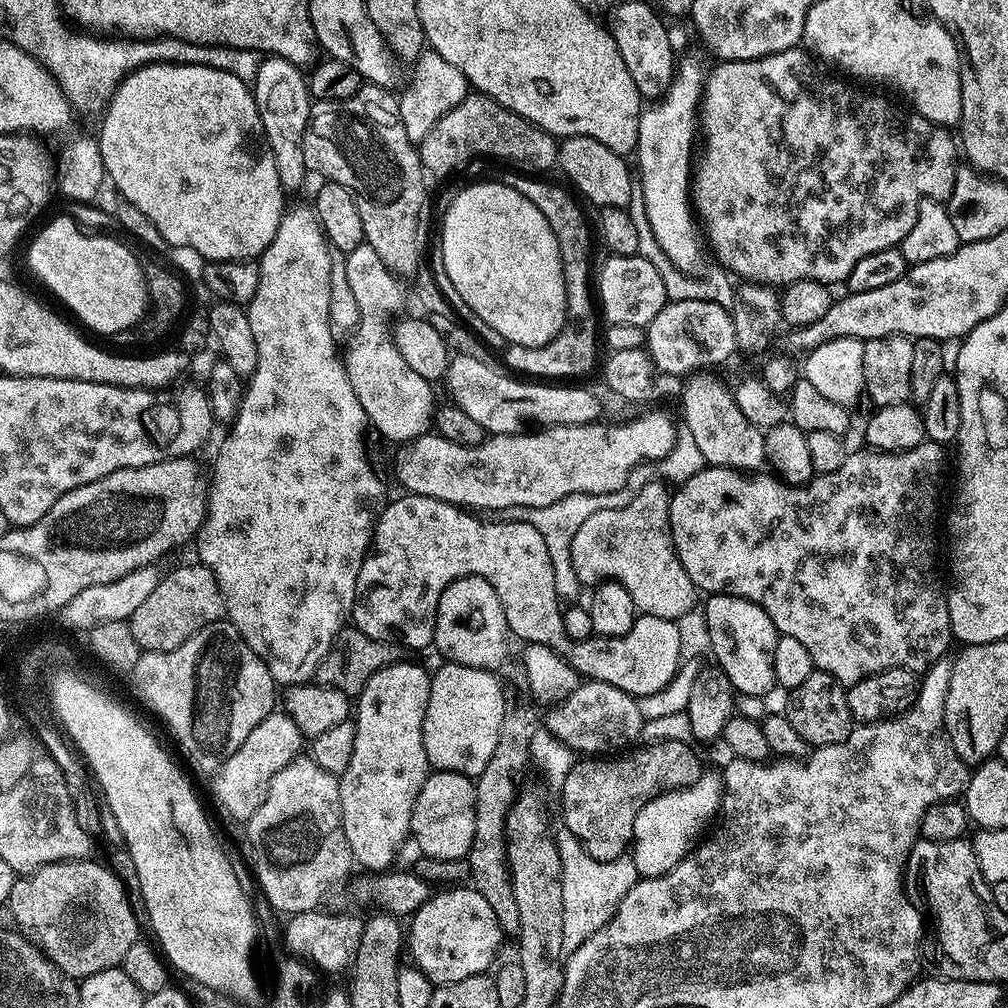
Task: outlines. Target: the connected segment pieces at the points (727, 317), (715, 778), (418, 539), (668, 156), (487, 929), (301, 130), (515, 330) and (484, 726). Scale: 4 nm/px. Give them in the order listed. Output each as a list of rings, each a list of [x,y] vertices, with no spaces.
[[[674,300],[665,304],[664,309],[647,326],[646,351],[652,357],[652,363],[656,365],[657,373],[668,376],[687,377],[695,370],[702,370],[708,360],[720,364],[723,360],[728,360],[731,356],[737,355],[736,335],[734,334],[734,322],[729,309],[714,302],[708,301],[678,301]]]
[[[704,770],[693,784],[662,792],[646,802],[646,806],[638,810],[638,818],[634,818],[634,834],[630,845],[630,855],[637,873],[644,878],[661,876],[683,862],[705,835],[704,827],[712,819],[717,819],[722,808],[723,794],[721,773]]]
[[[400,494],[396,501],[385,503],[383,510],[376,517],[376,526],[372,530],[372,546],[371,554],[364,557],[362,562],[362,570],[358,570],[358,578],[356,579],[356,597],[352,603],[352,611],[350,613],[351,623],[358,630],[362,630],[362,634],[370,634],[370,638],[378,638],[379,640],[391,640],[405,649],[424,648],[431,645],[434,641],[434,630],[436,629],[436,611],[438,610],[438,602],[442,590],[446,590],[446,586],[451,580],[457,580],[459,576],[481,576],[486,578],[494,586],[496,593],[500,595],[502,602],[502,610],[506,614],[506,622],[508,623],[509,633],[513,637],[516,636],[520,642],[524,644],[541,644],[542,646],[550,646],[556,653],[571,665],[575,671],[584,678],[590,680],[601,680],[610,686],[614,686],[618,690],[622,690],[626,694],[634,697],[649,696],[658,690],[666,687],[666,685],[674,678],[676,671],[682,666],[680,660],[680,627],[681,625],[675,620],[667,620],[666,618],[654,618],[647,614],[637,615],[634,626],[626,634],[621,636],[597,636],[592,635],[589,640],[571,640],[566,634],[566,626],[562,626],[562,601],[558,590],[554,586],[554,562],[550,562],[550,550],[546,546],[545,539],[534,525],[529,524],[527,519],[520,520],[500,520],[497,524],[483,524],[478,520],[471,511],[461,510],[455,504],[447,504],[433,496],[413,496],[411,494]]]
[[[683,64],[679,65],[673,75],[668,91],[653,103],[657,104],[641,111],[634,153],[634,159],[640,163],[638,188],[644,192],[646,216],[660,246],[673,258],[688,252],[686,245],[676,245],[676,232],[692,232],[698,228],[694,208],[690,203],[690,177],[694,172],[692,138],[698,134],[698,105],[706,79],[698,65]]]
[[[452,886],[437,891],[410,916],[410,922],[412,929],[407,929],[406,940],[409,950],[412,950],[411,959],[433,985],[453,984],[462,982],[462,978],[483,976],[497,963],[496,951],[502,939],[500,923],[486,898],[471,886]]]
[[[280,57],[263,59],[254,81],[254,95],[260,121],[264,127],[264,137],[268,140],[278,166],[278,178],[285,193],[292,194],[310,176],[304,157],[304,135],[310,119],[310,93],[308,82],[297,65]]]
[[[503,182],[497,184],[472,184],[465,187],[456,198],[450,202],[448,208],[443,209],[444,225],[438,229],[438,236],[444,240],[444,265],[443,271],[448,272],[453,286],[458,288],[460,297],[472,309],[473,313],[482,318],[488,327],[496,328],[498,334],[508,344],[522,344],[525,346],[535,346],[550,342],[554,336],[560,332],[562,321],[568,317],[568,303],[566,302],[566,282],[562,279],[560,270],[560,255],[558,254],[558,242],[552,239],[550,226],[542,218],[542,210],[534,206],[534,202],[523,199],[518,193]]]
[[[451,662],[441,665],[437,672],[431,673],[430,698],[426,706],[426,718],[422,722],[422,742],[426,746],[426,758],[433,769],[475,778],[482,774],[482,770],[486,770],[486,762],[490,762],[490,754],[494,754],[494,746],[498,742],[498,730],[502,727],[502,718],[506,711],[504,688],[495,671]]]

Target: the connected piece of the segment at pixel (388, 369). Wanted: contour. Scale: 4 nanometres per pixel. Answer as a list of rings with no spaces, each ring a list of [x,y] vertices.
[[[378,330],[374,338],[356,341],[348,354],[345,354],[344,361],[345,372],[350,378],[354,394],[374,430],[376,428],[392,442],[406,444],[431,429],[436,409],[433,385],[407,365],[389,333]]]

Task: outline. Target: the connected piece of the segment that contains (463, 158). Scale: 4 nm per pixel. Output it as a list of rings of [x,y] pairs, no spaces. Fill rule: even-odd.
[[[470,94],[462,102],[458,102],[458,106],[454,106],[454,110],[450,110],[449,112],[447,112],[447,114],[444,115],[441,118],[441,120],[437,122],[435,126],[432,127],[430,132],[426,134],[424,140],[419,141],[418,151],[420,153],[420,162],[425,173],[432,175],[433,172],[433,174],[436,176],[445,175],[444,177],[447,177],[449,174],[452,174],[452,173],[447,174],[447,172],[452,172],[455,170],[455,168],[462,167],[463,164],[467,162],[467,160],[472,160],[475,158],[475,156],[497,156],[497,158],[500,160],[513,160],[513,162],[516,164],[529,164],[530,167],[537,168],[537,170],[536,169],[532,170],[535,170],[537,173],[540,174],[547,173],[544,172],[547,170],[547,168],[555,169],[557,167],[560,158],[560,149],[558,147],[557,137],[550,135],[546,130],[542,130],[540,127],[538,127],[537,124],[531,124],[529,120],[524,120],[518,114],[514,114],[506,106],[502,106],[501,104],[499,104],[497,100],[491,100],[488,96],[485,96],[483,94]]]

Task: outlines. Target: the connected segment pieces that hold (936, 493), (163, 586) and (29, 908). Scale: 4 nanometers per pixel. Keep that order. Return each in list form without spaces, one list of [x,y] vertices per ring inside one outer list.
[[[925,442],[901,452],[863,451],[849,451],[846,462],[842,462],[838,470],[813,475],[811,480],[801,485],[786,484],[775,474],[756,476],[760,474],[705,466],[688,481],[681,483],[668,501],[674,550],[678,554],[678,562],[682,562],[682,570],[690,574],[690,582],[694,582],[701,593],[724,592],[727,596],[741,596],[762,606],[762,610],[770,614],[770,622],[774,622],[777,633],[798,638],[798,642],[802,642],[810,653],[813,665],[845,686],[857,684],[862,682],[862,678],[891,668],[905,668],[923,674],[939,660],[945,659],[949,655],[948,647],[954,644],[946,584],[940,581],[940,572],[936,569],[936,515],[940,512],[936,499],[940,496],[940,479],[944,476],[945,449],[941,445]]]
[[[199,562],[184,564],[173,572],[159,577],[154,590],[143,600],[142,606],[134,610],[126,621],[134,642],[146,652],[169,652],[186,638],[190,638],[202,626],[212,624],[225,615],[224,596],[209,568]]]
[[[92,858],[82,860],[63,860],[57,864],[47,864],[35,872],[21,875],[10,890],[7,906],[16,919],[15,927],[23,932],[55,966],[56,971],[70,979],[85,980],[87,976],[102,970],[119,968],[126,958],[126,950],[134,946],[138,938],[136,924],[138,918],[128,901],[128,889],[124,881],[111,867],[103,868]]]

